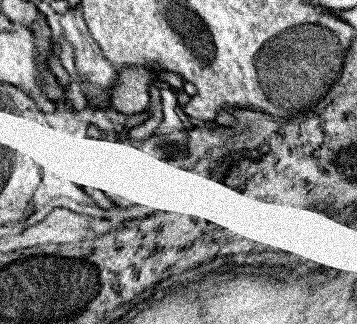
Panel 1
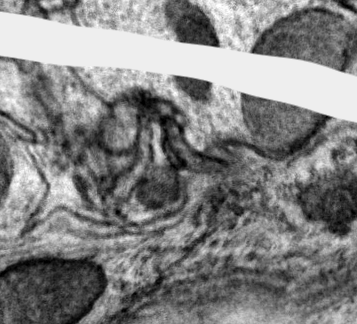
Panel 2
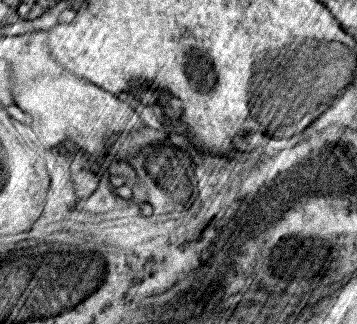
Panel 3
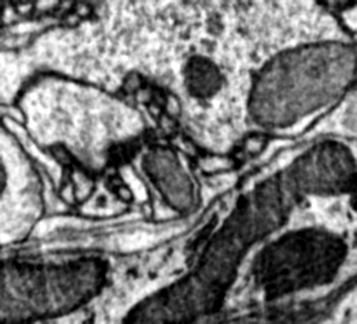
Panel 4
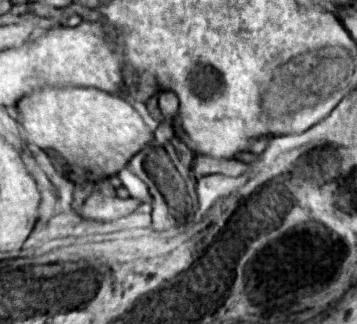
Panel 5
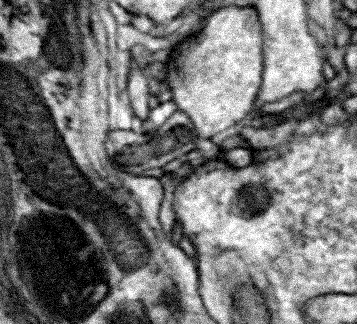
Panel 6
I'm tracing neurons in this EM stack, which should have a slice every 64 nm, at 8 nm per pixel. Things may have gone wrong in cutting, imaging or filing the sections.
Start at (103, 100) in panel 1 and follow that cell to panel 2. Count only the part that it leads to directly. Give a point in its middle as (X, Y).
(75, 147)

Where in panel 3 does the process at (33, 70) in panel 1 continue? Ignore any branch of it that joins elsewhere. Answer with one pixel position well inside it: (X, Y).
(63, 109)

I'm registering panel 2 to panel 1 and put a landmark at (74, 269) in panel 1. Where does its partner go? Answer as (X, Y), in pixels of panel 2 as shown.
(75, 272)

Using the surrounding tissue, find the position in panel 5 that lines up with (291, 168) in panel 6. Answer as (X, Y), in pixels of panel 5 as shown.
(173, 50)

